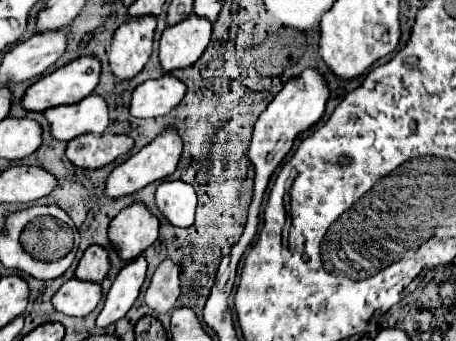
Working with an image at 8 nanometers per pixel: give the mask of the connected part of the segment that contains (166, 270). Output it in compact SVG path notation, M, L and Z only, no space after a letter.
M164 259L152 275L152 281L146 289L146 305L156 313L168 313L174 309L174 303L180 295L180 269L170 259Z

